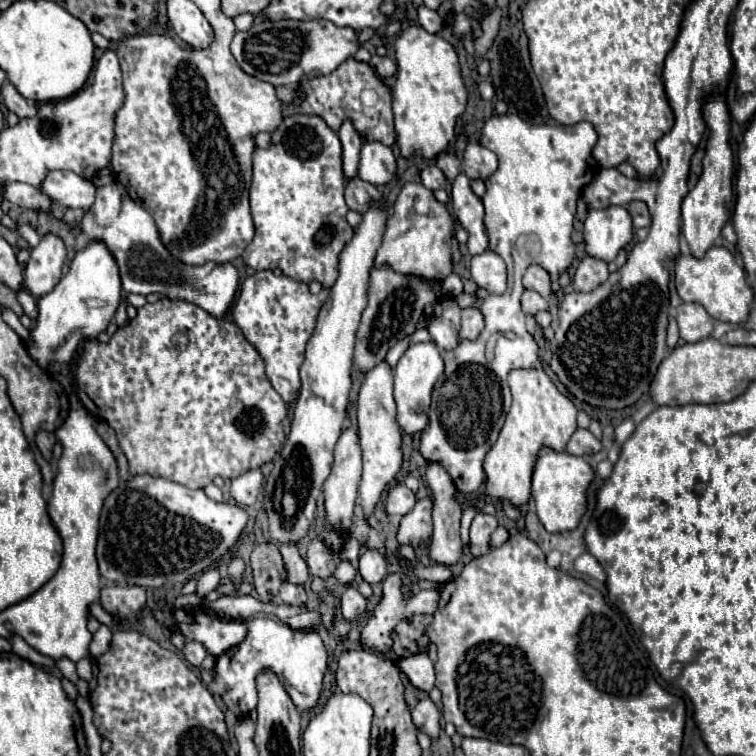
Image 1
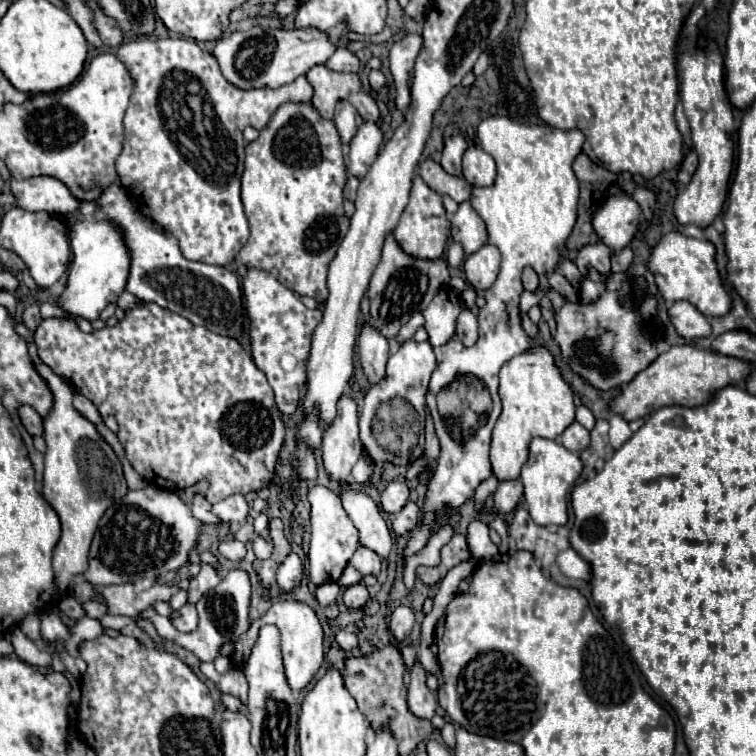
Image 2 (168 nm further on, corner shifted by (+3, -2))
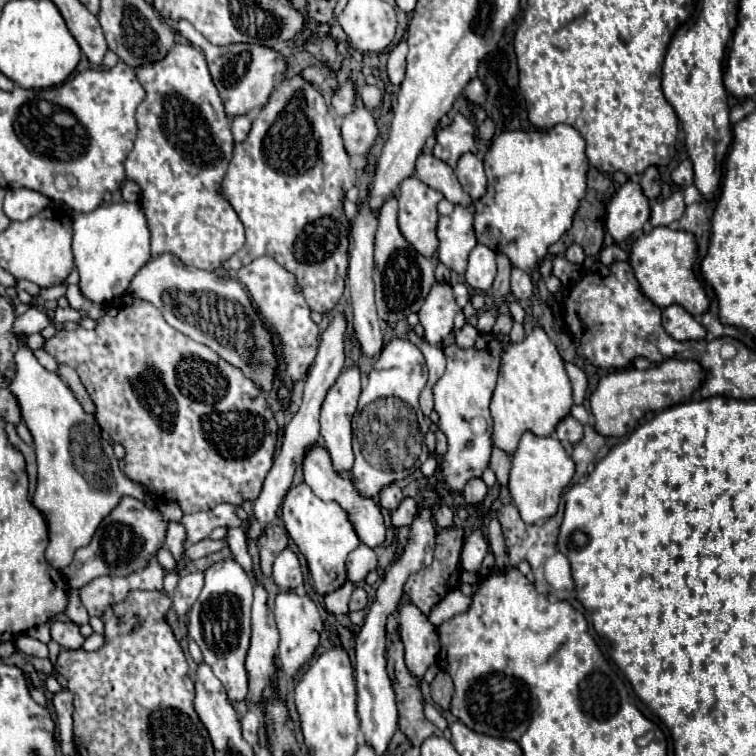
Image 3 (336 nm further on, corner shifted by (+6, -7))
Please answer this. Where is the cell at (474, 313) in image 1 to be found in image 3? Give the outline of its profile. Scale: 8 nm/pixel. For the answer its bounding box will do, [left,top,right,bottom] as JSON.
[455,323,479,349]

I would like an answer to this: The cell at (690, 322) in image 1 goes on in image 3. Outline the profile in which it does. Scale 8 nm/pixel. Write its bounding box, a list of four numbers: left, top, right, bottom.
[663,305,705,341]

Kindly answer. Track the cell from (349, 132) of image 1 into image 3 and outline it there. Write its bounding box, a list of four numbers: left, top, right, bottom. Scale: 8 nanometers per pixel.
[331,83,355,117]

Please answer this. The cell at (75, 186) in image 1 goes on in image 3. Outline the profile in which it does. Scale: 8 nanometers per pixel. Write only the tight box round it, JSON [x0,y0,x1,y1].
[3,189,51,221]

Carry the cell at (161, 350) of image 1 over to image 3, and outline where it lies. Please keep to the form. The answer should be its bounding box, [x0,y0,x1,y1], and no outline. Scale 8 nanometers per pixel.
[43,295,279,515]

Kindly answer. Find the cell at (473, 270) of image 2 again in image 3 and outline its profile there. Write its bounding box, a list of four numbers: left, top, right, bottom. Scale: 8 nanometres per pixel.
[465,245,497,291]

